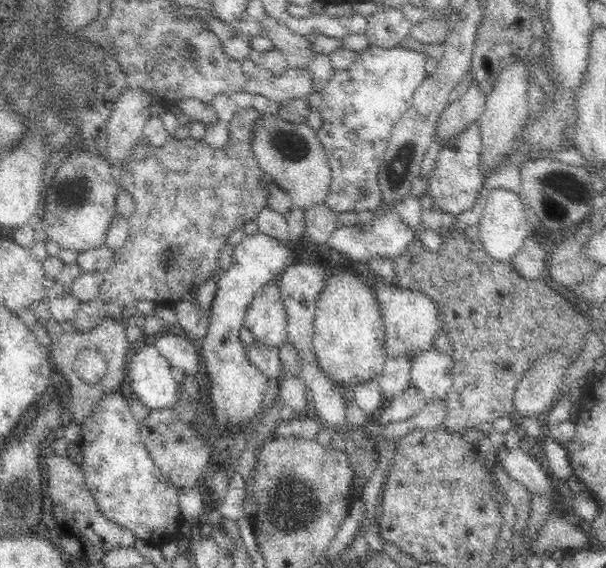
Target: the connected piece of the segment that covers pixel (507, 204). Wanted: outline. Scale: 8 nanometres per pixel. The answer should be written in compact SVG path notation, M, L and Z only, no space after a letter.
M496 188L490 190L486 198L483 216L479 223L479 240L490 257L498 262L512 260L526 239L531 237L531 228L527 222L526 210L521 196L510 190Z

